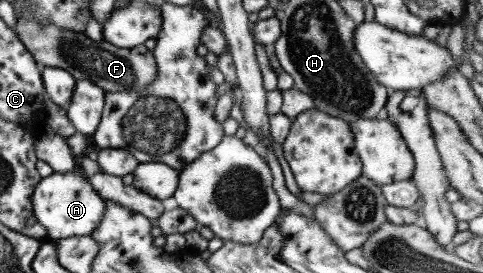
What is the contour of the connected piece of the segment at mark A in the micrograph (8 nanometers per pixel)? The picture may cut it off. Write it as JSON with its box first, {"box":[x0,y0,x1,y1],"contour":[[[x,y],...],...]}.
{"box":[31,172,105,241],"contour":[[[53,172],[35,185],[31,192],[31,205],[33,215],[39,225],[46,229],[48,239],[55,241],[67,237],[90,236],[103,216],[105,199],[95,193],[85,177],[73,172]]]}

